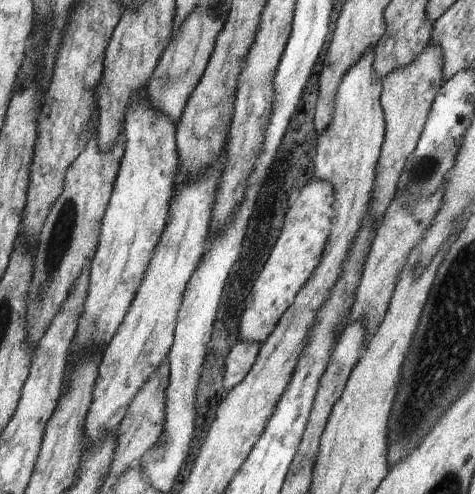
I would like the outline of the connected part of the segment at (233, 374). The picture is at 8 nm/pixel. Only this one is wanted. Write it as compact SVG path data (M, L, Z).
M235 343L224 358L223 388L229 391L244 379L255 362L260 344Z

